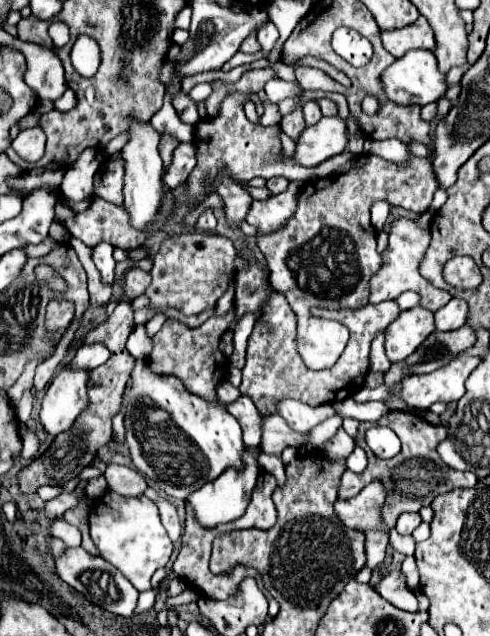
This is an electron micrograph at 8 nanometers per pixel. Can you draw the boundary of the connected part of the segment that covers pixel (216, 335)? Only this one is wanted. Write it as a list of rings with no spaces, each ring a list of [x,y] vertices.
[[[230,309],[224,317],[210,317],[196,329],[190,329],[184,323],[174,319],[166,319],[162,329],[154,335],[154,349],[148,357],[150,369],[158,375],[176,375],[178,379],[182,379],[188,391],[200,397],[206,397],[208,401],[214,401],[216,389],[210,389],[210,387],[218,385],[218,381],[226,377],[226,365],[228,365],[228,359],[218,349],[218,343],[222,333],[228,331],[228,327],[232,325],[232,321],[234,321],[234,309]]]

